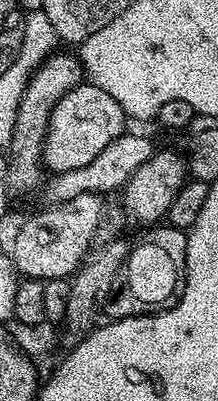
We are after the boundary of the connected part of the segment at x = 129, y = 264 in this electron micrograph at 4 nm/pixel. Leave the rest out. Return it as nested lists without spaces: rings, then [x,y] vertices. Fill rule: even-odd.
[[[157,224],[146,230],[149,231],[146,232],[145,239],[130,249],[124,266],[111,284],[111,292],[103,303],[106,319],[136,318],[138,314],[155,314],[170,305],[171,299],[182,285],[187,260],[186,231],[168,224]]]

